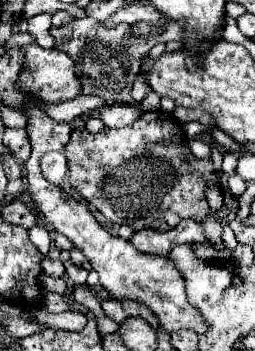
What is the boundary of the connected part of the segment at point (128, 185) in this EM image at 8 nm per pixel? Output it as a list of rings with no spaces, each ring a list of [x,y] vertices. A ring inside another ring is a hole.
[[[155,114],[153,128],[147,128],[143,124],[131,124],[125,128],[103,128],[99,134],[87,136],[87,128],[75,128],[71,134],[69,144],[65,146],[65,156],[69,160],[69,184],[91,204],[95,206],[109,222],[113,224],[127,224],[133,230],[151,228],[157,232],[173,230],[181,220],[193,218],[197,220],[203,230],[209,244],[215,246],[215,250],[225,250],[223,244],[223,226],[219,220],[211,216],[211,208],[207,204],[207,188],[209,184],[219,186],[213,162],[211,160],[199,160],[191,154],[185,132],[173,116],[167,116],[167,124],[159,122],[159,114]]]

